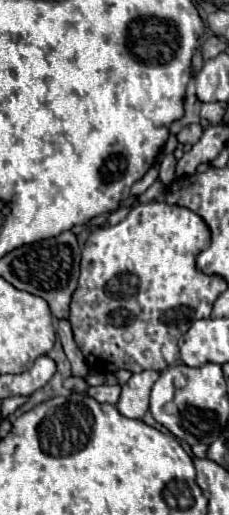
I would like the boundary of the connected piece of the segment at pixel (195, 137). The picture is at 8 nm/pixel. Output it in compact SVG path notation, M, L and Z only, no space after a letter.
M190 124L186 128L182 128L182 132L178 134L178 140L182 144L196 144L202 136L202 126L200 124Z

